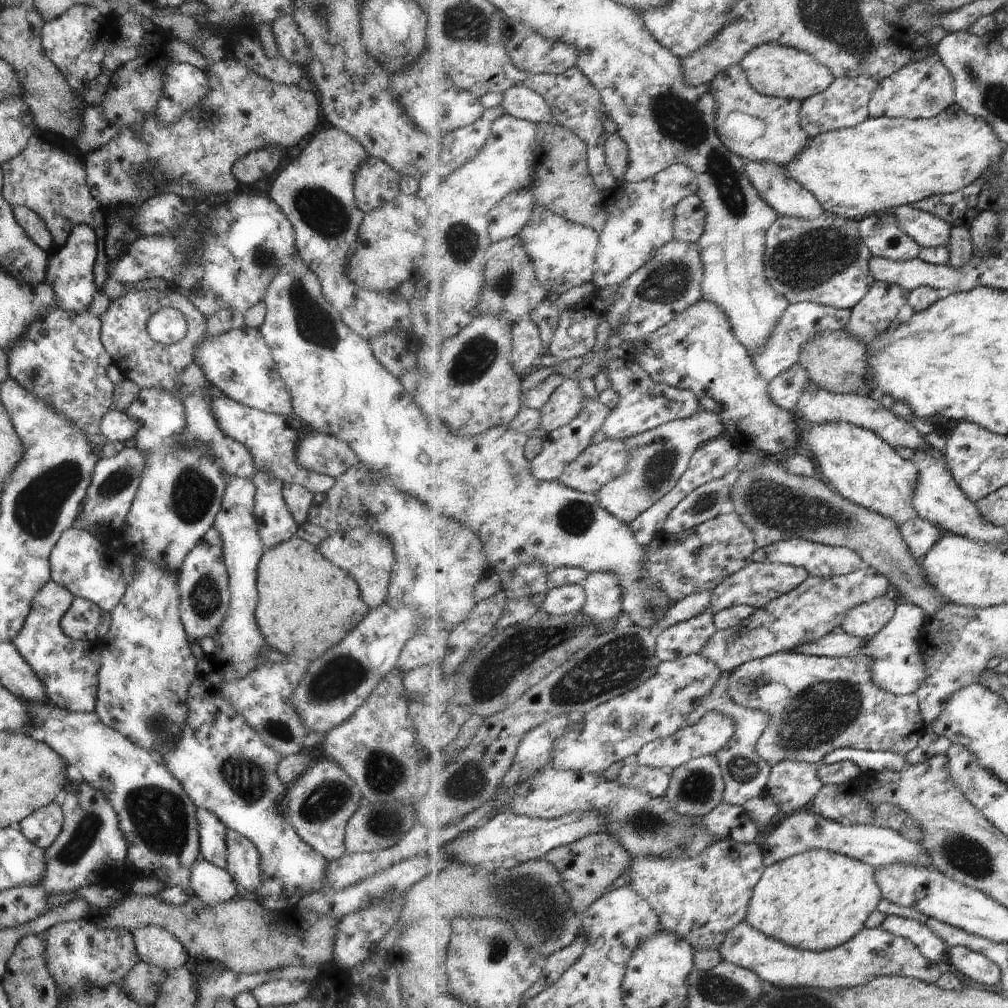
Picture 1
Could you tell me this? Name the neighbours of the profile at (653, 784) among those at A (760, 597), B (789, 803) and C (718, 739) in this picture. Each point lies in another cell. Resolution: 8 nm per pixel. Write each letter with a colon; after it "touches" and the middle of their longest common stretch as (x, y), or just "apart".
A: apart
B: apart
C: touches (652, 767)

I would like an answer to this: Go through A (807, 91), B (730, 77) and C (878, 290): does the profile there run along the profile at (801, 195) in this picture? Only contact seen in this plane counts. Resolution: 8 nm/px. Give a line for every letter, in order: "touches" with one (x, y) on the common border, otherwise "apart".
A: apart
B: touches (766, 160)
C: apart

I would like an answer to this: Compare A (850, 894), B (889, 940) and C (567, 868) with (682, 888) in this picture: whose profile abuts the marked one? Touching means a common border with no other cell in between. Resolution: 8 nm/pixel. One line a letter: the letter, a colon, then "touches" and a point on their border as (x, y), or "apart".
A: touches (753, 892)
B: touches (728, 931)
C: touches (628, 865)

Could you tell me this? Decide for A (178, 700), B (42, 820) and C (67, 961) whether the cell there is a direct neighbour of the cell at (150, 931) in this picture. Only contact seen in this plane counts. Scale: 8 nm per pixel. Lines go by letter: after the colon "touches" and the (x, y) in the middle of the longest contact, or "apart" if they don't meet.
A: apart
B: apart
C: touches (133, 945)

